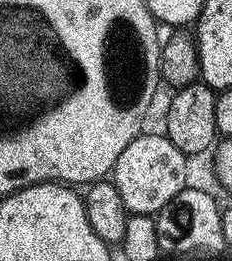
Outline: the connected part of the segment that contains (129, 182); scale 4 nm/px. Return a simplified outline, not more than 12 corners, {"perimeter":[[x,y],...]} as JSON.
{"perimeter":[[139,133],[112,180],[127,214],[157,215],[187,188],[186,154]]}

